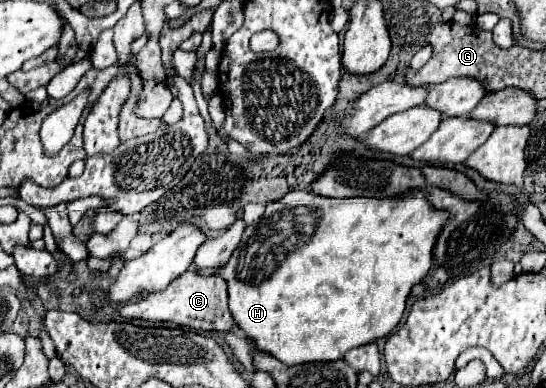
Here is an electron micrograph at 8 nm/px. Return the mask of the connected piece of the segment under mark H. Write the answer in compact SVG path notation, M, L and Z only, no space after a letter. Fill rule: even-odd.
M409 189L407 193L399 197L347 197L347 199L333 199L333 197L321 197L309 191L291 191L285 197L273 201L267 205L263 217L257 223L251 223L245 227L245 233L241 237L241 243L233 251L229 263L221 271L221 275L227 279L229 285L229 311L237 325L247 333L247 337L261 349L283 361L285 365L297 365L297 363L309 363L309 361L337 361L341 359L349 349L361 347L369 341L375 341L379 337L387 337L397 323L403 317L405 301L413 285L421 283L423 277L433 267L433 249L437 243L439 233L443 231L445 223L449 219L447 211L439 211L429 203L429 195L425 189Z

